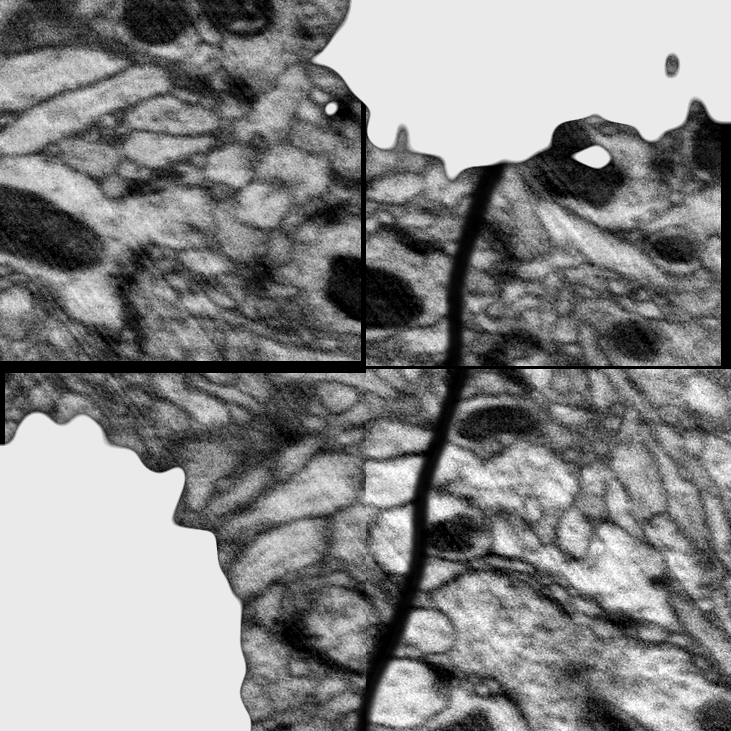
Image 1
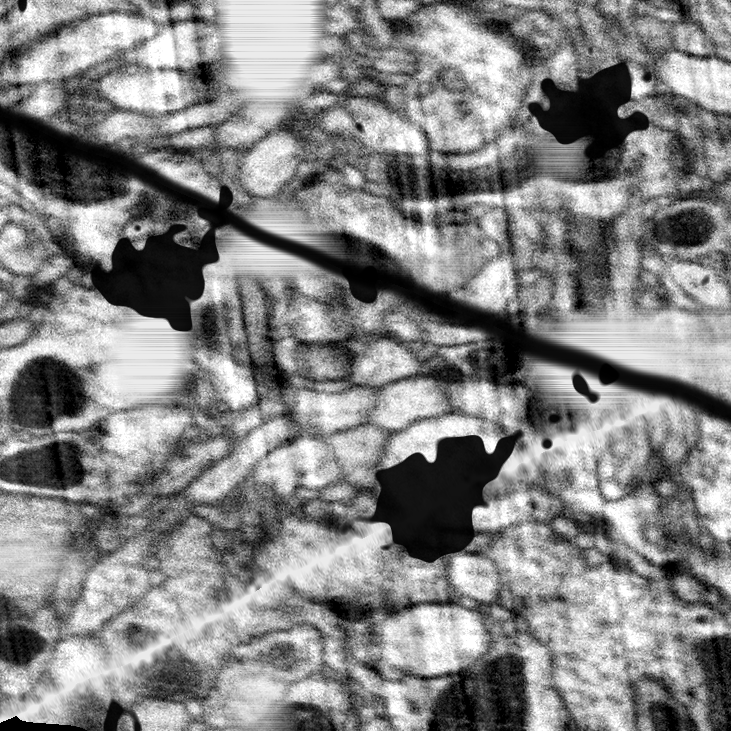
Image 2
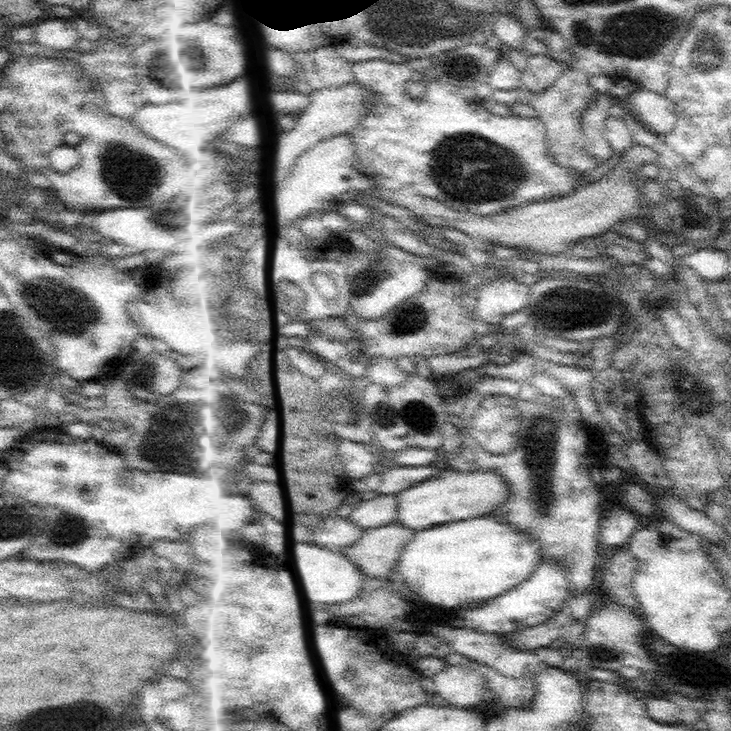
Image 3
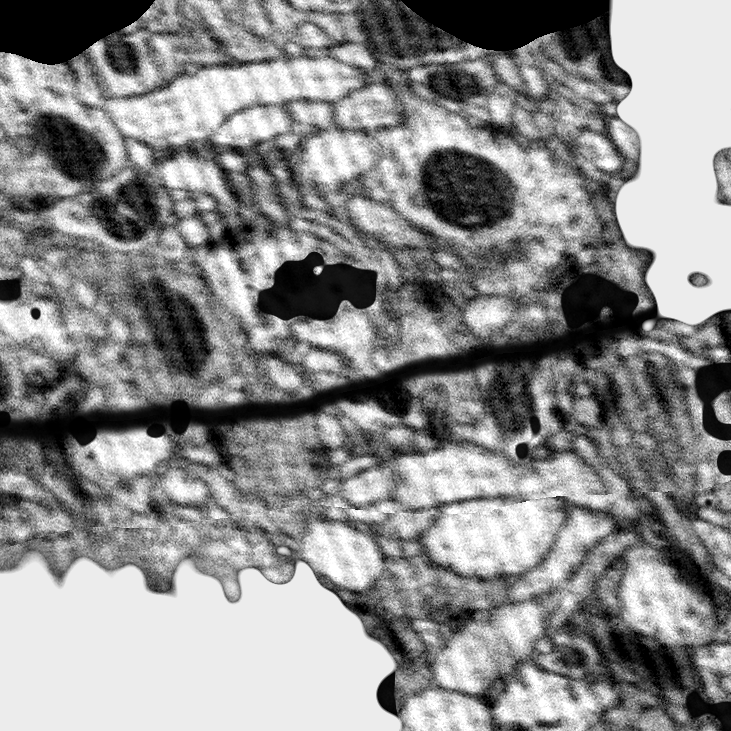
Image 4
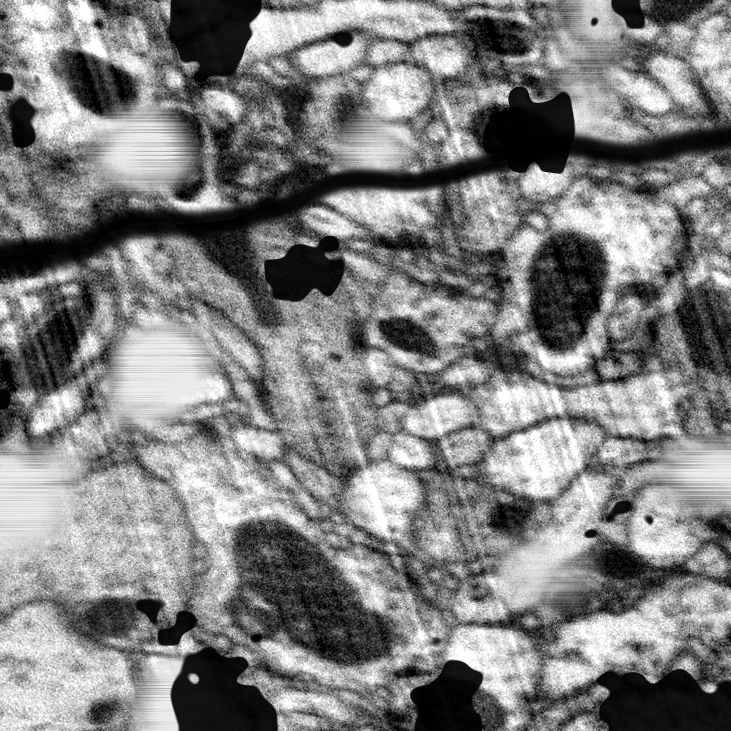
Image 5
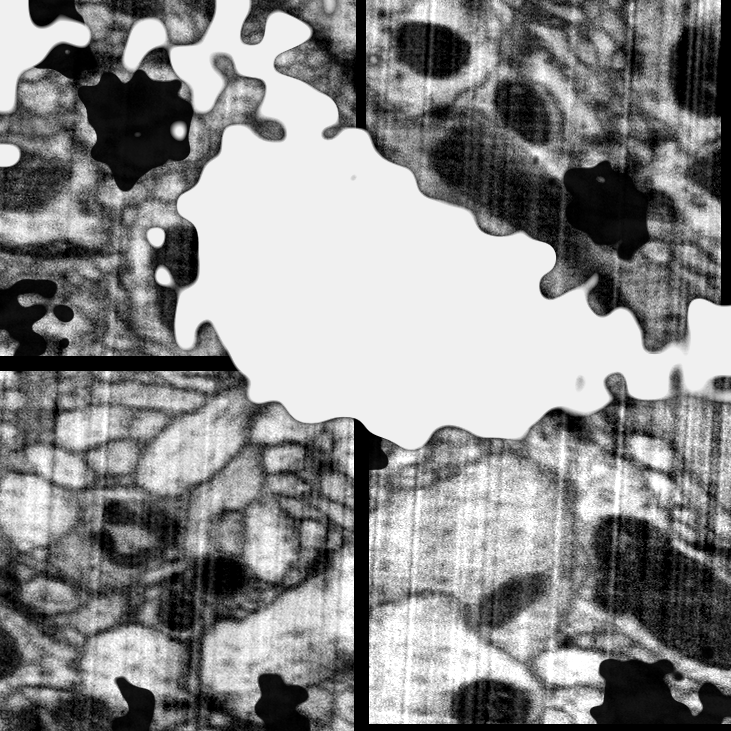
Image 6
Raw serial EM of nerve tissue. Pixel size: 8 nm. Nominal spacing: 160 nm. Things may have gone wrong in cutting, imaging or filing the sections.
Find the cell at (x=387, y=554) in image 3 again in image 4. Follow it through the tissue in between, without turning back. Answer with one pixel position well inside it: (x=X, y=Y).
(x=409, y=520)

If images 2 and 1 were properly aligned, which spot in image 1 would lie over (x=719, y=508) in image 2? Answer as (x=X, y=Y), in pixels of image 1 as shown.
(x=689, y=566)

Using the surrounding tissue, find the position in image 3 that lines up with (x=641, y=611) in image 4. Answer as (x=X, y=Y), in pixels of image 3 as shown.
(x=647, y=611)

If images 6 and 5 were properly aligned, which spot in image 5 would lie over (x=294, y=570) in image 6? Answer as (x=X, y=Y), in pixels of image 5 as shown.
(x=670, y=555)

